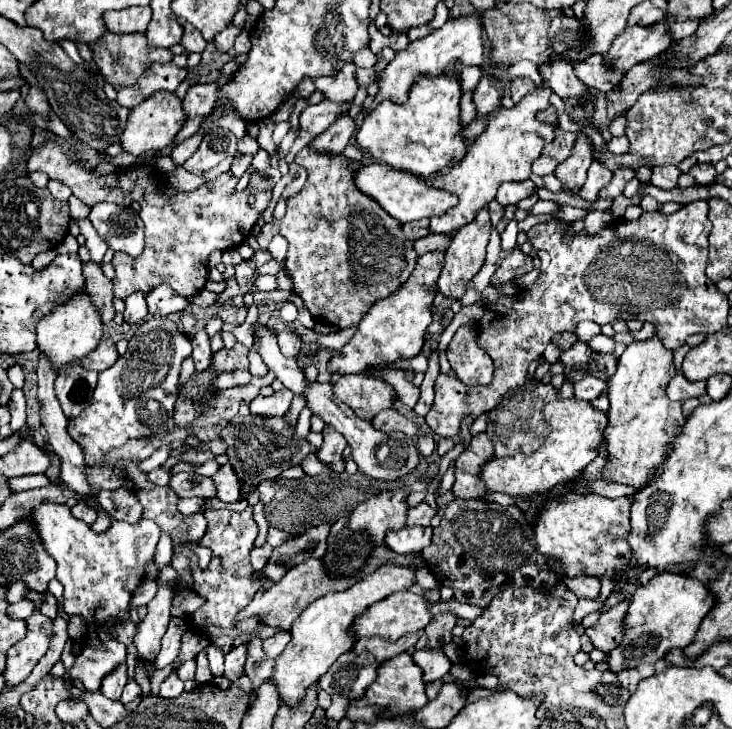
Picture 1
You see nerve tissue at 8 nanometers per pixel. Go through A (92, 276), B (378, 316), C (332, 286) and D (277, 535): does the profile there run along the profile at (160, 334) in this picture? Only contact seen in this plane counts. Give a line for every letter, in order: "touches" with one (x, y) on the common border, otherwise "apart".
A: apart
B: apart
C: apart
D: apart

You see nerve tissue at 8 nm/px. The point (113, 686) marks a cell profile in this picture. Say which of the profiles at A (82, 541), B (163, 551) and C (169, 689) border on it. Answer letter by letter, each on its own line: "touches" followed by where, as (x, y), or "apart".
A: touches (108, 673)
B: apart
C: apart

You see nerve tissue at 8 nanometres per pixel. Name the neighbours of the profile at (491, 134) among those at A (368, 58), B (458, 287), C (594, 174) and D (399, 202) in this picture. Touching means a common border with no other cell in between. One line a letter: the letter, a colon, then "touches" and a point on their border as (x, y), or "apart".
A: apart
B: touches (473, 218)
C: apart
D: touches (447, 191)

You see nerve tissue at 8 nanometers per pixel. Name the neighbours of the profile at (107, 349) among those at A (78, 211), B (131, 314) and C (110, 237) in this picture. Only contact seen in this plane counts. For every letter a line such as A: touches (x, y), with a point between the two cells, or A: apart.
A: apart
B: apart
C: apart

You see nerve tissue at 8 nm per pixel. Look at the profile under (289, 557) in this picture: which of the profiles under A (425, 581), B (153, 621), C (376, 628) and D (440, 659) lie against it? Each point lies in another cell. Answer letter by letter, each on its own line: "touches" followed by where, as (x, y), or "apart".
A: apart
B: apart
C: apart
D: apart

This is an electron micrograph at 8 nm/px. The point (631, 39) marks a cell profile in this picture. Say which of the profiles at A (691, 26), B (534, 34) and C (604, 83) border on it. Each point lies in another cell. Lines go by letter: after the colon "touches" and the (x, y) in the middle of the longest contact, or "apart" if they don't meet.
A: touches (670, 34)
B: apart
C: touches (610, 68)

